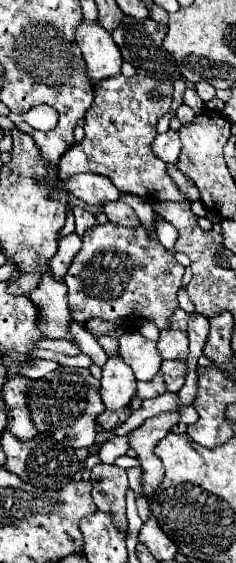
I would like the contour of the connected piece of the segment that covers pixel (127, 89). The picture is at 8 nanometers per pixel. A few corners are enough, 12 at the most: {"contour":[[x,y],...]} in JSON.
{"contour":[[162,81],[94,85],[58,177],[98,173],[148,203],[188,201],[152,151]]}

